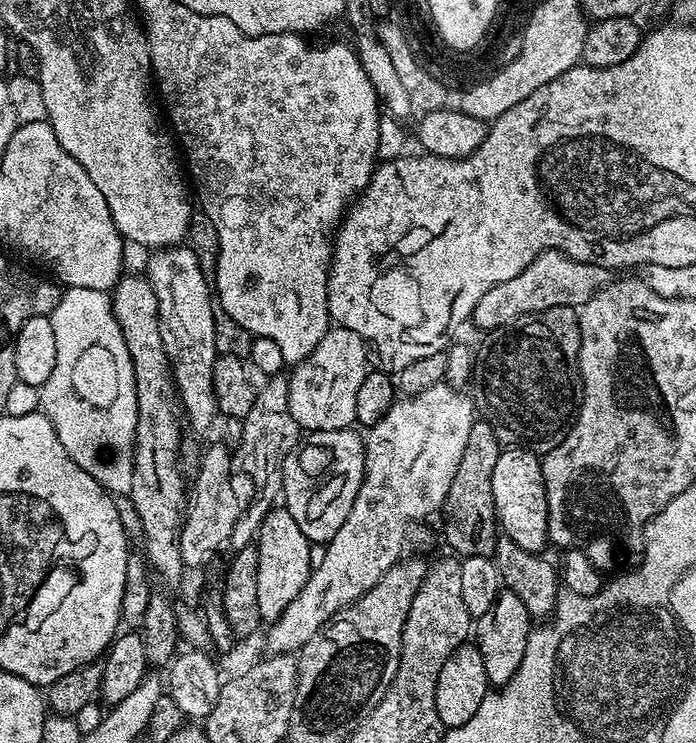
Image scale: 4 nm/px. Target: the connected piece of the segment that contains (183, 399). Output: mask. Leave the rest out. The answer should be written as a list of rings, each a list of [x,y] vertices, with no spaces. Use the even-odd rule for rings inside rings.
[[[179,244],[157,249],[149,256],[144,274],[158,298],[159,333],[162,334],[164,352],[171,362],[177,397],[187,423],[189,420],[194,431],[204,432],[218,414],[213,393],[213,364],[218,353],[214,342],[213,314],[216,310],[212,288],[209,279],[206,280],[206,270],[191,248]]]

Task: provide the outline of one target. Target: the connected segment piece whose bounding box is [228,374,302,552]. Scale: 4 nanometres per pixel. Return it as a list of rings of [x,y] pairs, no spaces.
[[[277,374],[269,377],[256,391],[256,398],[249,413],[242,418],[242,436],[240,438],[240,454],[245,468],[248,470],[254,490],[255,499],[249,510],[236,520],[229,539],[233,551],[249,547],[259,531],[262,516],[276,499],[281,495],[284,484],[285,458],[299,443],[301,429],[294,422],[289,410],[289,386],[285,375]]]

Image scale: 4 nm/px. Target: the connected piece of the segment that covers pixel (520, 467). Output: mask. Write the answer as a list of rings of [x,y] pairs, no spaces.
[[[505,447],[498,462],[494,462],[494,506],[498,528],[522,550],[543,553],[544,543],[550,539],[548,530],[548,499],[542,478],[541,457],[528,448]]]

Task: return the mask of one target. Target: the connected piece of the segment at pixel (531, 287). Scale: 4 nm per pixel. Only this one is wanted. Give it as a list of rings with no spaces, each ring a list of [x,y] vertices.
[[[543,252],[530,262],[530,266],[526,266],[526,270],[522,270],[522,274],[514,274],[510,282],[498,282],[498,286],[486,290],[486,294],[478,298],[478,306],[474,306],[470,320],[480,328],[495,330],[505,328],[522,316],[550,310],[554,306],[583,306],[609,279],[609,269],[598,264],[575,260],[562,252]]]

